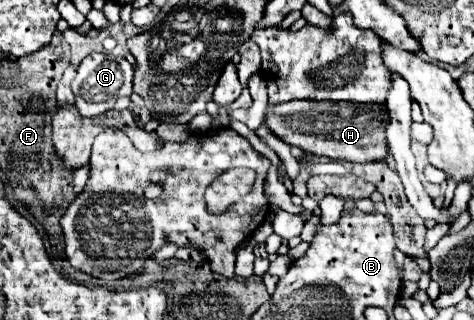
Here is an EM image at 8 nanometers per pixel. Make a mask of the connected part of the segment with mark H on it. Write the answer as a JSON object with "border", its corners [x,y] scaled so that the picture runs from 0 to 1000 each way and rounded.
{"border":[[[614,313],[568,338],[559,388],[601,450],[665,488],[732,506],[791,506],[816,488],[816,338],[808,325],[673,325]]]}

